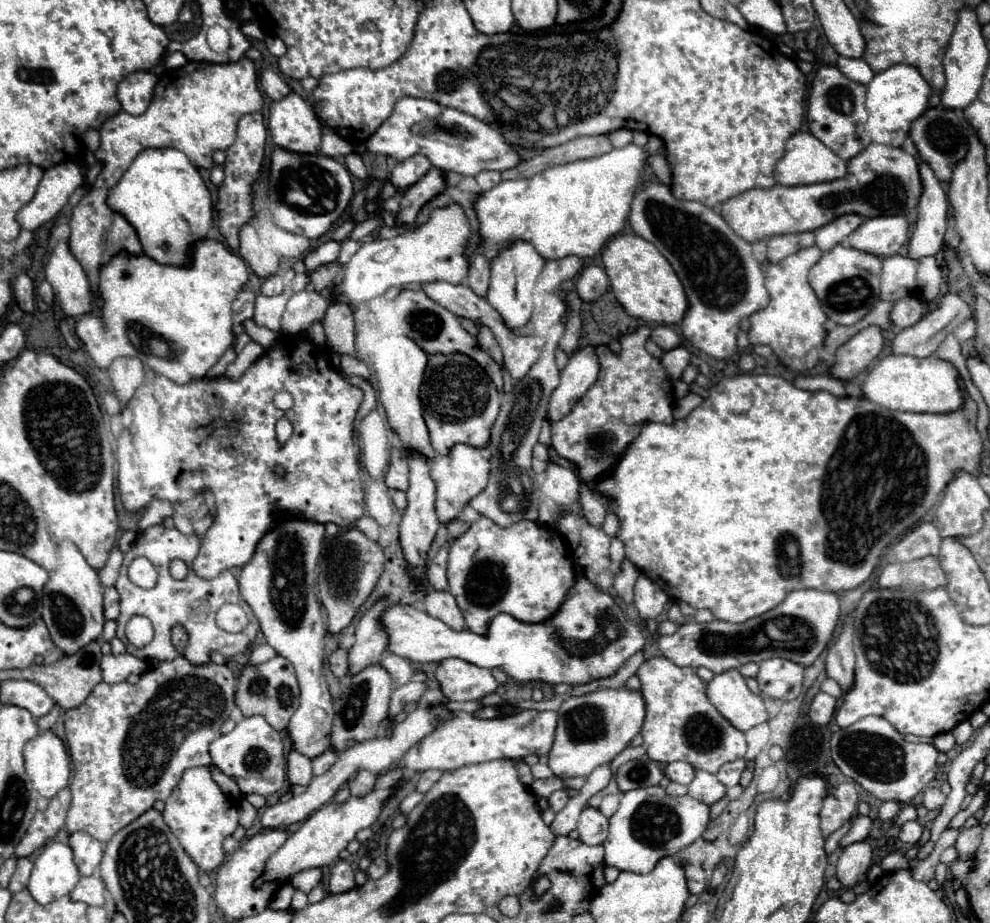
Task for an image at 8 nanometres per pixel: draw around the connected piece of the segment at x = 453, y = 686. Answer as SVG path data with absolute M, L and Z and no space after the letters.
M444 659L436 669L436 679L450 701L476 701L494 693L498 687L490 669L476 667L462 659Z

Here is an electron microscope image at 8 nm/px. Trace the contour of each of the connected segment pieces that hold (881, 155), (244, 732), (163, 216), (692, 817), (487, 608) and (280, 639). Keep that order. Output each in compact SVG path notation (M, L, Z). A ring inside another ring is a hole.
M872 143L860 155L848 161L848 173L842 179L796 187L776 185L770 189L750 189L722 203L720 213L742 239L756 243L774 235L816 231L818 227L848 213L856 213L866 219L880 215L906 215L916 209L920 193L922 183L918 159L906 153L902 147Z
M260 715L244 717L228 735L220 735L210 745L212 763L232 777L242 793L258 793L258 795L274 795L286 783L284 769L284 741L280 731L268 725L268 721Z
M178 149L142 151L120 181L108 191L108 207L136 229L142 249L158 263L188 263L188 243L204 239L212 225L212 197L198 169Z
M642 787L624 793L618 811L610 817L610 833L604 841L606 865L620 871L648 873L666 855L676 855L694 843L710 821L710 807L690 795L672 797L662 787Z
M480 517L476 523L472 523L468 527L466 533L462 533L458 539L454 539L452 543L452 551L450 551L450 557L448 557L448 591L456 597L458 601L458 607L462 609L464 613L464 619L466 619L466 627L470 631L476 631L478 635L484 635L488 631L488 623L498 615L498 613L510 613L510 615L516 615L516 619L528 619L528 623L536 623L536 619L548 619L548 615L552 615L552 611L556 611L556 607L560 607L560 599L564 599L564 591L568 591L568 587L572 587L572 583L576 581L576 565L574 565L574 559L570 555L570 549L566 547L566 541L558 535L558 531L550 531L534 521L520 521L512 527L496 527L496 523L492 523L492 519L488 517Z
M282 519L278 525L264 535L264 539L256 547L256 555L248 565L242 567L240 573L240 595L244 601L250 605L254 611L256 619L260 621L260 629L264 633L266 643L282 657L286 657L294 669L296 677L300 683L300 707L292 715L288 733L292 747L300 751L302 755L308 755L310 759L322 755L330 747L330 729L332 729L332 719L334 719L334 705L332 705L332 695L328 691L326 679L322 675L322 665L324 665L324 621L322 621L322 611L320 603L316 599L316 565L322 549L322 539L324 539L324 525L320 523L304 523L304 519Z

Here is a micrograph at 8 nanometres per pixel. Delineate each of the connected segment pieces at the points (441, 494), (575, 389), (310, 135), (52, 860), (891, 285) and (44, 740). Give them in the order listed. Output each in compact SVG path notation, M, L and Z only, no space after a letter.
M454 445L448 455L438 455L432 461L432 479L436 479L436 515L442 523L456 519L462 511L488 483L490 471L490 449L472 445Z
M588 345L578 349L570 357L564 371L560 373L560 385L550 399L548 419L558 421L564 415L568 415L568 411L572 411L576 401L594 385L598 371L600 371L600 363L596 357L596 347Z
M294 91L270 103L268 129L272 141L288 151L318 151L322 123L314 109Z
M48 843L34 861L28 891L40 903L52 903L68 895L80 881L74 853L68 843Z
M892 255L884 257L882 265L882 299L886 301L898 301L902 297L908 297L916 289L916 269L918 259L904 257L904 255Z
M44 731L30 739L24 747L26 771L36 787L36 791L52 799L70 781L70 759L64 741L52 733Z

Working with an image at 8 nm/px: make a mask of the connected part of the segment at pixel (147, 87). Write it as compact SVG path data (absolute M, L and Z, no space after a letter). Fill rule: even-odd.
M134 71L118 83L116 97L122 109L130 115L142 115L154 95L158 75L152 71Z

